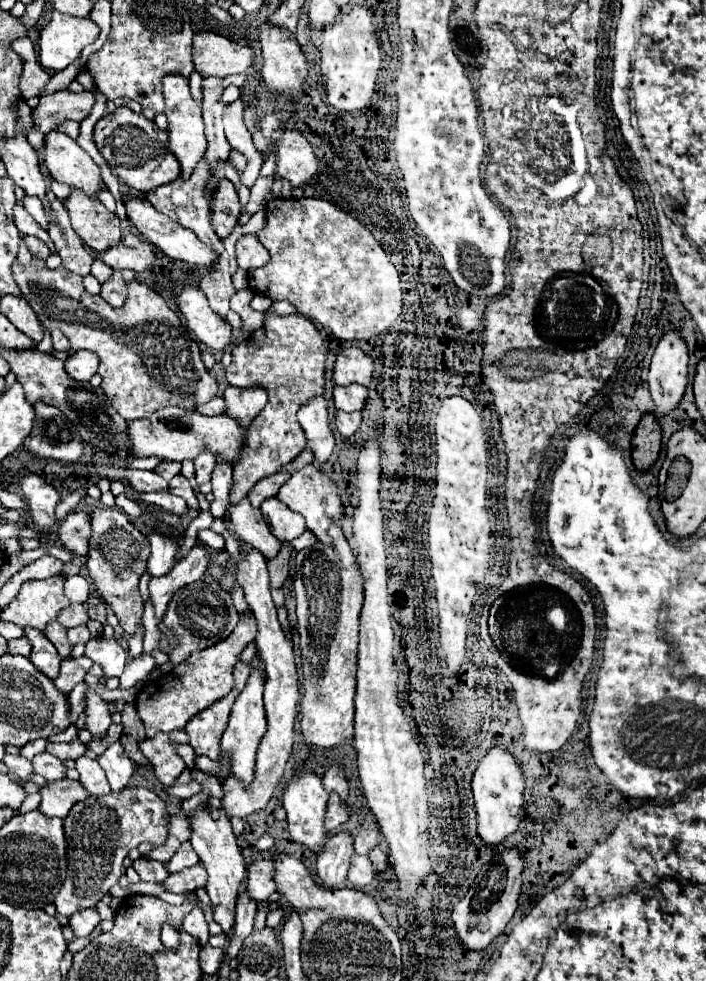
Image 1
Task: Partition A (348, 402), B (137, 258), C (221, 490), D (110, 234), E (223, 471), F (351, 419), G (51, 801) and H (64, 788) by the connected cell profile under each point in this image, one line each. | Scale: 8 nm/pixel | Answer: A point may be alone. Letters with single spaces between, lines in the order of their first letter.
A
B
C E
D
F
G H

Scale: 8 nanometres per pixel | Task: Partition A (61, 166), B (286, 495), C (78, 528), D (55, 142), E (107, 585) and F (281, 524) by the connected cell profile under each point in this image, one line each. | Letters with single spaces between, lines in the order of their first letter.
A D
B
C
E
F

